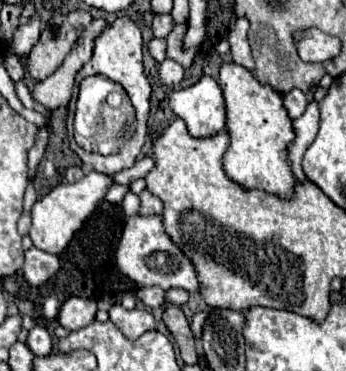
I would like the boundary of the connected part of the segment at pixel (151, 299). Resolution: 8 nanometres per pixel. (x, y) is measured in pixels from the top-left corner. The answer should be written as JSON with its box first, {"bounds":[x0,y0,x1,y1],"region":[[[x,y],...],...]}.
{"bounds":[138,286,166,308],"region":[[[150,286],[150,288],[138,288],[138,298],[150,306],[150,308],[158,308],[166,302],[166,290],[160,286]]]}

